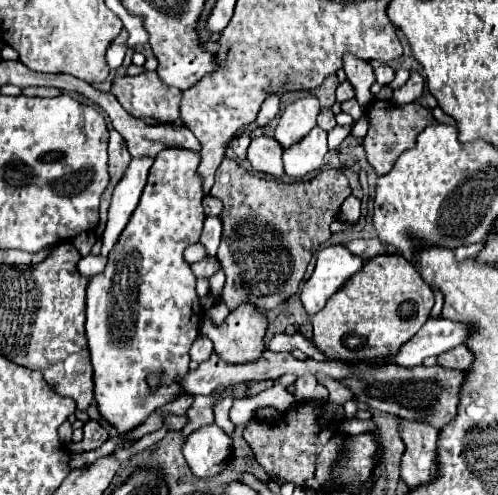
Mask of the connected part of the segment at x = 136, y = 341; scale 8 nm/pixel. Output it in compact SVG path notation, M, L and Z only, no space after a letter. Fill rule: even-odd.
M187 148L161 150L149 170L147 186L141 194L139 206L123 230L123 238L109 254L109 262L101 274L95 274L87 286L87 340L93 364L95 400L101 418L111 424L119 434L127 434L141 426L147 416L183 394L179 378L189 372L189 348L199 336L201 328L201 302L195 292L195 274L183 258L183 250L195 244L203 230L203 178L197 172L201 154ZM149 376L159 376L159 386L151 388Z

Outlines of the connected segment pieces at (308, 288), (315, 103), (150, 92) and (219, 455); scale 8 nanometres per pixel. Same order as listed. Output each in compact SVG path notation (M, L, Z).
M327 246L317 254L317 264L311 278L301 290L301 302L307 314L317 314L325 302L359 270L363 260L351 254L345 246Z
M315 96L301 98L285 108L273 138L281 144L281 148L289 148L299 140L303 140L303 136L317 126L317 116L319 116L319 100Z
M155 72L153 80L149 80L149 74L115 78L111 84L111 92L131 116L151 126L175 122L179 118L179 104L183 92L161 82Z
M217 424L203 426L185 438L183 456L197 478L215 476L231 458L231 438Z

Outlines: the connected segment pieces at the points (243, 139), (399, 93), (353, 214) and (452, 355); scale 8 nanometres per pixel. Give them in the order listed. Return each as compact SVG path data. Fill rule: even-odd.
M239 136L239 138L233 138L231 140L231 148L233 148L233 152L235 152L235 156L241 160L241 162L245 162L247 160L247 148L249 148L249 136Z
M411 72L411 78L407 80L407 84L403 84L397 90L393 90L391 102L393 104L409 104L409 102L415 102L423 94L423 86L425 86L423 78L417 72Z
M353 194L341 204L341 214L337 220L343 222L357 222L359 220L359 198L355 198Z
M457 346L455 350L447 350L447 354L439 354L439 364L455 370L471 368L473 360L475 360L475 354L467 346Z

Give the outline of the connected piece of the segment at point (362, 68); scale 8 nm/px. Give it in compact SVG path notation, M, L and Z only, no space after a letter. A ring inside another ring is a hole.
M347 54L343 60L345 60L343 70L345 70L347 80L351 82L351 86L355 90L355 100L361 104L361 108L367 108L373 100L373 94L371 94L371 86L375 84L373 68L369 62L357 60L351 54Z

